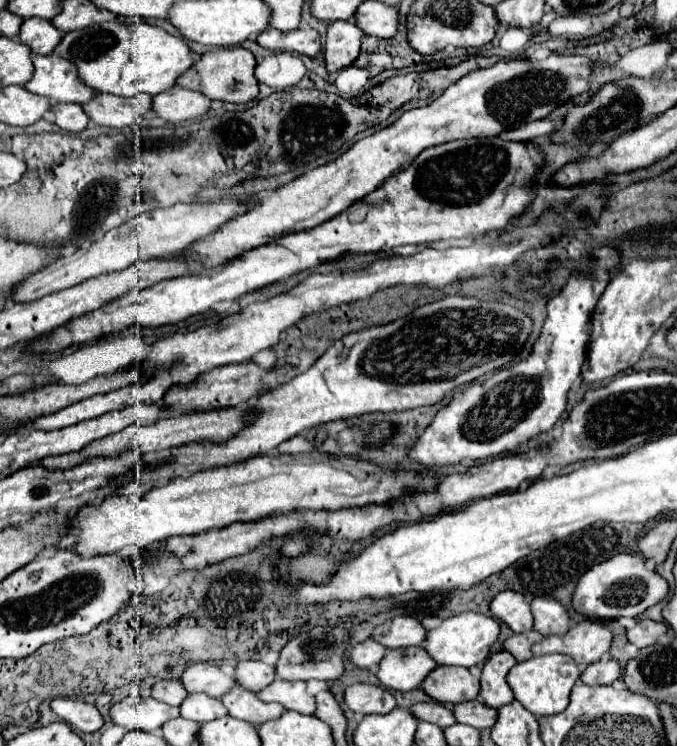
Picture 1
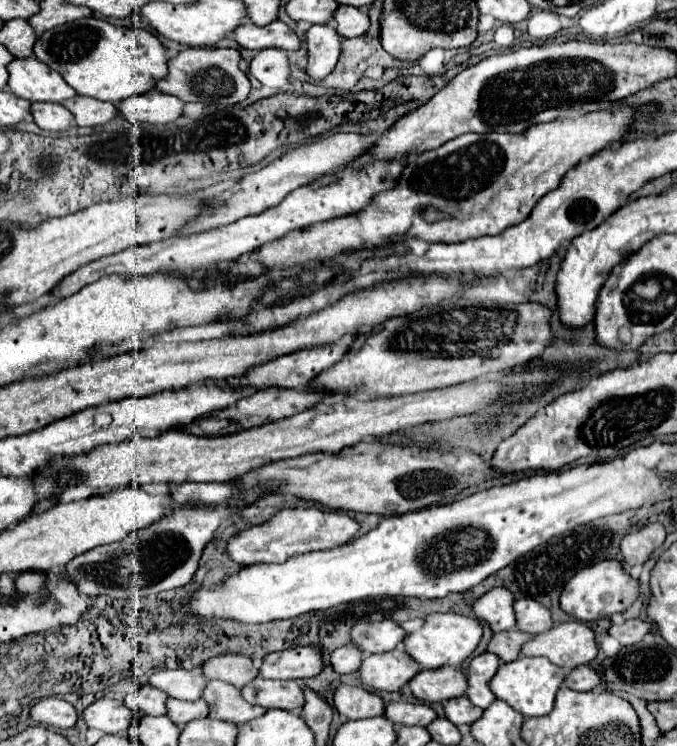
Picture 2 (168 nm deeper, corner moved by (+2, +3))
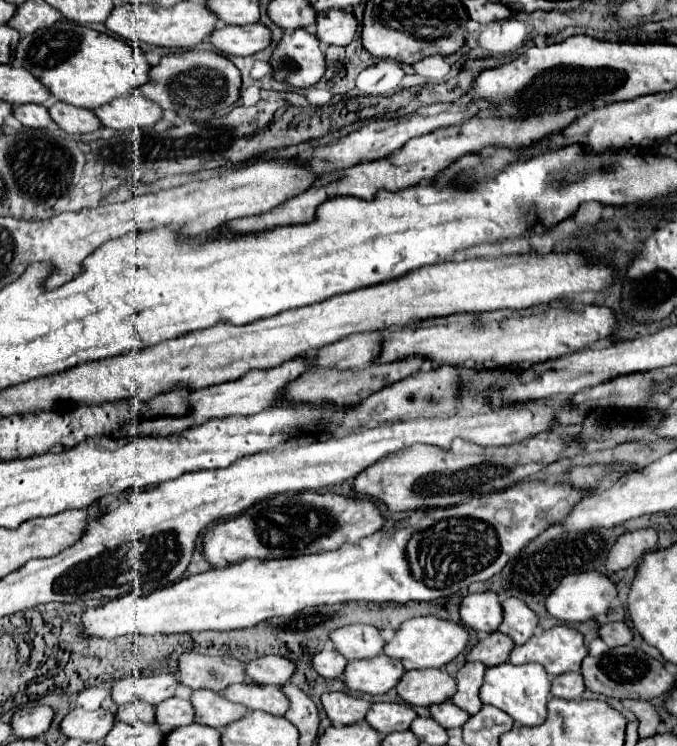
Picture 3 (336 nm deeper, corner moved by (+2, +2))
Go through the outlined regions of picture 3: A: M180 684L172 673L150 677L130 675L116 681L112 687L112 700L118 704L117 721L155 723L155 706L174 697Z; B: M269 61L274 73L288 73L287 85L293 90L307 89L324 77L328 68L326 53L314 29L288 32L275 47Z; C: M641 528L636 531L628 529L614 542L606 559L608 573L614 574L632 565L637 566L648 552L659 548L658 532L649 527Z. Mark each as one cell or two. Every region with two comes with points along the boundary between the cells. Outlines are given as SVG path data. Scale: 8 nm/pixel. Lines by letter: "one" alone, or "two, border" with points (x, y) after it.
A: two, border (155, 705), (146, 700), (137, 699), (118, 706)
B: one
C: one

